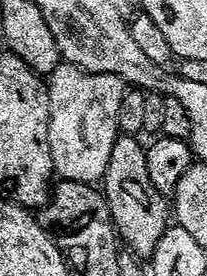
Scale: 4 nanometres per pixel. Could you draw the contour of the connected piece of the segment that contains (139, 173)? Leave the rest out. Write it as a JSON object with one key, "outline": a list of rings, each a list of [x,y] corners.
{"outline":[[[120,135],[116,137],[115,142],[113,143],[113,152],[109,155],[109,167],[105,167],[105,175],[103,176],[103,180],[101,182],[101,192],[103,196],[107,198],[107,206],[111,212],[111,221],[115,225],[116,234],[122,238],[125,245],[125,240],[127,240],[126,248],[130,250],[130,252],[134,253],[136,257],[140,259],[147,259],[151,257],[157,247],[157,243],[161,239],[163,232],[169,228],[169,201],[164,193],[157,191],[157,187],[153,187],[153,182],[149,180],[149,170],[147,168],[147,164],[145,163],[145,155],[147,154],[147,151],[144,142],[141,143],[139,140],[140,138],[135,135]]]}

